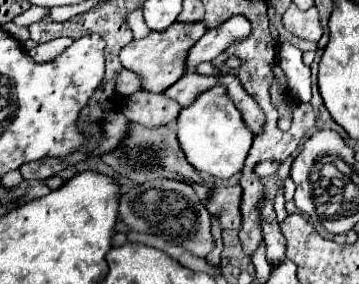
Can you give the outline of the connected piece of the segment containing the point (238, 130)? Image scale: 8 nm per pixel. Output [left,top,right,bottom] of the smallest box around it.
[176,84,254,178]

